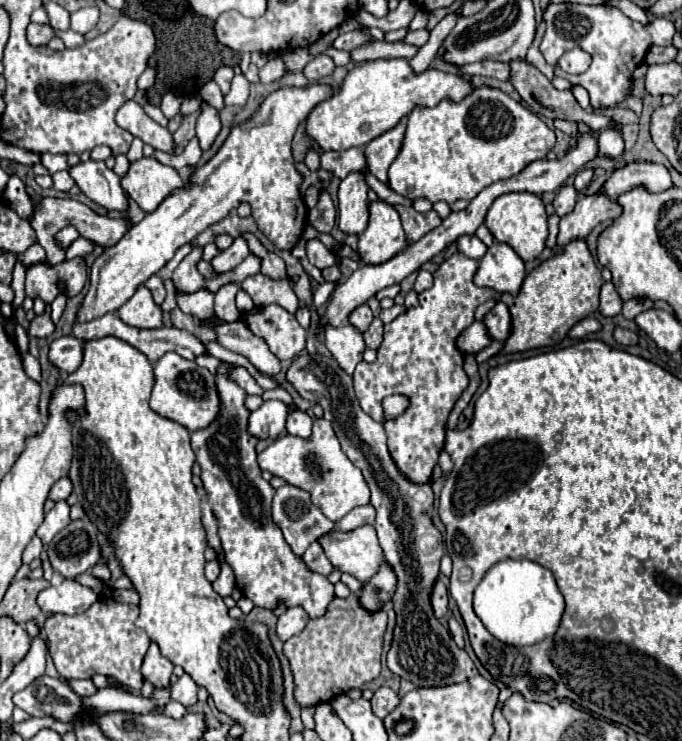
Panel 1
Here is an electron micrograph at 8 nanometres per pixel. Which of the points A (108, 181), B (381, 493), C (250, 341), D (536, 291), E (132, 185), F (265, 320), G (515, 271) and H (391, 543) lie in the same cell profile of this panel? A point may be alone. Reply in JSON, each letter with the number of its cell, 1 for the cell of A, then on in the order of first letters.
{"A":1,"B":2,"C":3,"D":4,"E":5,"F":6,"G":7,"H":2}

